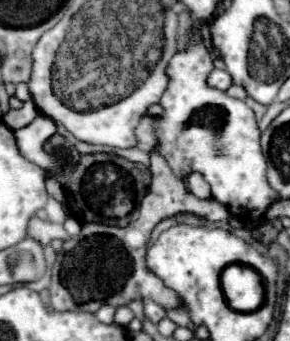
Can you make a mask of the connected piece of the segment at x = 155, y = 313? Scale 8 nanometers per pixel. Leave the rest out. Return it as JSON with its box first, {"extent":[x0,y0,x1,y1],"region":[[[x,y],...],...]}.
{"extent":[144,303,166,323],"region":[[[155,303],[144,304],[144,314],[154,323],[159,323],[166,318],[166,311]]]}

